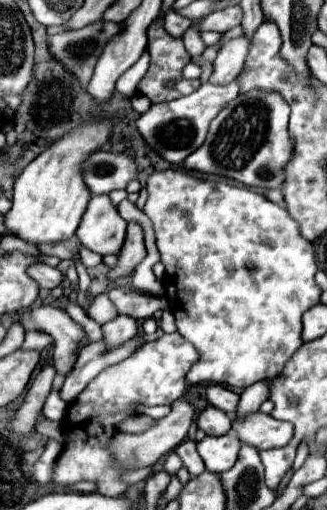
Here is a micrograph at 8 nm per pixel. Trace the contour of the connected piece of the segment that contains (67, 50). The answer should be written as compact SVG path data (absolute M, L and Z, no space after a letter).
M95 21L93 25L87 25L85 29L57 33L53 37L47 37L49 53L55 61L65 65L65 71L77 77L81 89L87 89L87 83L91 81L95 63L105 43L111 37L115 37L121 29L123 29L121 23Z

